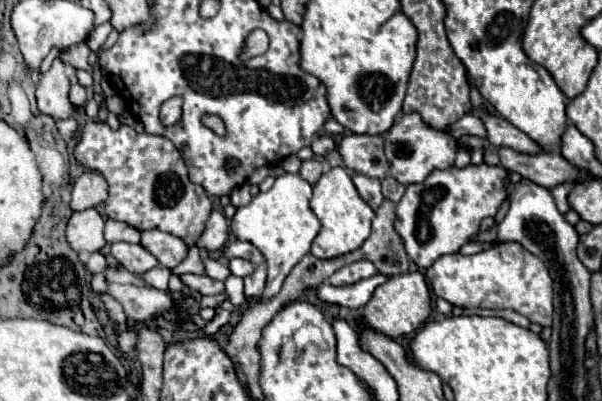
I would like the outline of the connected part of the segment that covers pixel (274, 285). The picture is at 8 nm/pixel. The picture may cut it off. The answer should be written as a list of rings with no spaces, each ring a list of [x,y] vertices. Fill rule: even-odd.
[[[285,173],[275,179],[275,185],[269,191],[259,193],[257,197],[253,197],[249,205],[237,209],[231,221],[231,231],[239,241],[249,241],[263,253],[269,273],[263,295],[247,299],[247,303],[241,309],[245,309],[257,299],[269,299],[277,295],[291,269],[309,253],[311,243],[321,229],[319,219],[309,209],[311,195],[313,195],[311,185],[305,179],[301,179],[299,173]]]

